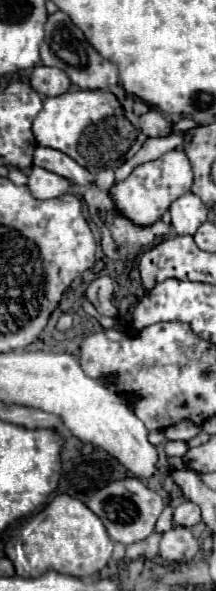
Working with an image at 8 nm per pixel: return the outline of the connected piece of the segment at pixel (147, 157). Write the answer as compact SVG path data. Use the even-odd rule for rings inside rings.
M170 134L170 136L164 136L164 138L148 138L144 142L144 146L134 154L134 158L124 162L116 170L116 180L124 180L136 166L140 166L144 162L150 162L150 160L156 160L162 154L166 154L170 150L176 150L178 146L182 146L182 134Z

